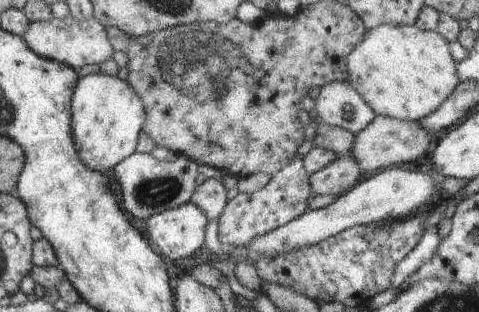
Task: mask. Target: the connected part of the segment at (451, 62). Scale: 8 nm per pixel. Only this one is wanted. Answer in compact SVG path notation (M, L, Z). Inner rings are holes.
M382 24L374 30L368 29L364 34L364 40L346 58L346 64L350 74L349 83L354 90L362 95L377 115L396 120L420 122L421 119L429 117L453 93L460 81L457 61L450 54L449 44L436 31L423 31L417 24Z

